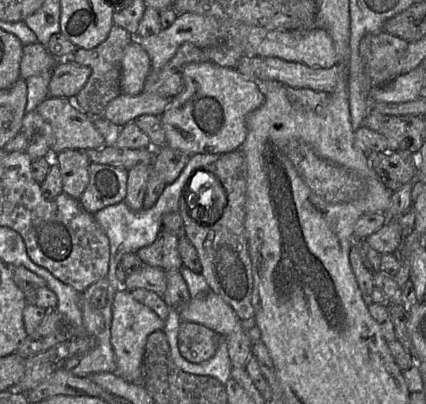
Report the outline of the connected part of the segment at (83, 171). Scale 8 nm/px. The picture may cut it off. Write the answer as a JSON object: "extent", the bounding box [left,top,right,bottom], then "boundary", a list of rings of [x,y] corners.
{"extent":[51,149,90,200],"boundary":[[[67,149],[51,156],[59,167],[63,193],[78,200],[89,182],[90,161],[84,151]]]}

